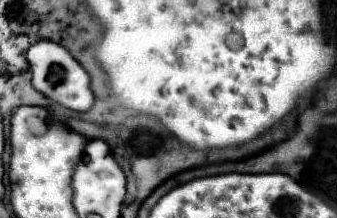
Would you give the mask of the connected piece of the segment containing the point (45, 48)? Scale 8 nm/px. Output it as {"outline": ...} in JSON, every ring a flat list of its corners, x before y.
{"outline":[[38,41,28,49,28,63,32,71,32,87,44,97,72,111,88,111,92,107,94,95,90,91,90,77,62,45,52,41]]}

